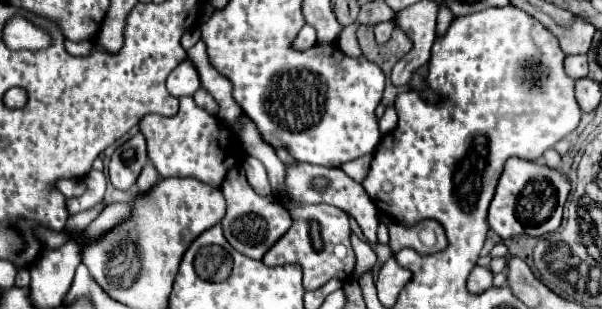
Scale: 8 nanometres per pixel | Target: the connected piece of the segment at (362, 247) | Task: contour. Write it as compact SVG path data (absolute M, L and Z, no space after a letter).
M351 235L351 245L353 245L353 251L355 251L355 271L353 271L353 279L359 281L361 275L365 275L367 271L373 269L375 261L377 261L377 255L375 251L371 249L369 243L361 241L357 235Z

